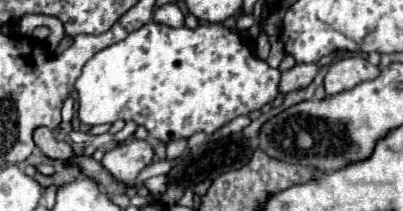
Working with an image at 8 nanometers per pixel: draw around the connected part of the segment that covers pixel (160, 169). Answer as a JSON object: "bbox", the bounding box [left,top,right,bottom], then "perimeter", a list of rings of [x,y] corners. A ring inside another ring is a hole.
{"bbox":[137,160,177,184],"perimeter":[[[161,160],[161,162],[153,162],[153,164],[149,164],[149,166],[137,176],[137,182],[143,184],[143,182],[145,182],[147,178],[151,178],[151,176],[167,174],[167,172],[171,170],[171,166],[175,166],[175,162],[177,162],[177,160],[173,160],[173,162],[169,162],[169,160]]]}

